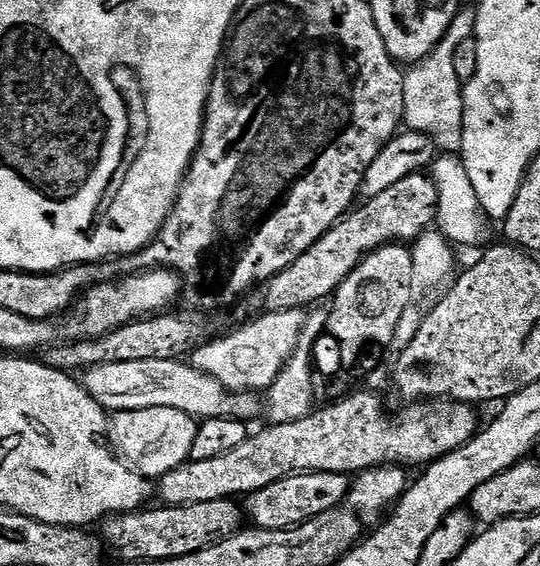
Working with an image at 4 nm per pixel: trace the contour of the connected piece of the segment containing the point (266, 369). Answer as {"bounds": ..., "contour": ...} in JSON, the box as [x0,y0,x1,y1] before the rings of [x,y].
{"bounds":[190,309,304,393],"contour":[[[289,309],[280,313],[263,313],[256,321],[227,333],[224,337],[208,340],[190,354],[190,364],[202,373],[207,373],[217,383],[221,383],[232,393],[266,391],[283,371],[283,366],[291,360],[300,346],[299,335],[303,331],[304,314],[298,309]]]}

